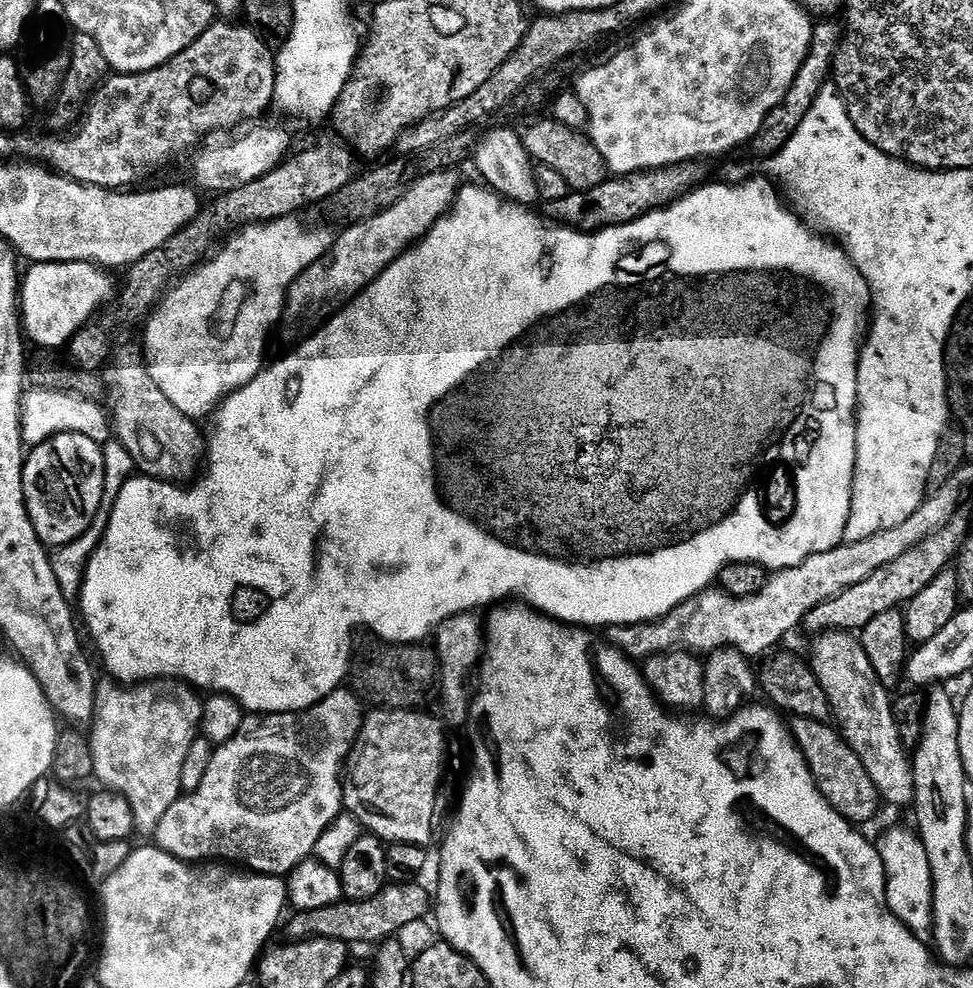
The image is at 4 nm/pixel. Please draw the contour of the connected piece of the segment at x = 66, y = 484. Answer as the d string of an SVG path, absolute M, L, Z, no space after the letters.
M60 432L48 440L35 445L27 453L22 474L24 501L30 514L30 522L34 522L34 530L38 538L46 546L63 546L72 544L92 525L96 515L102 511L104 495L104 450L82 433Z

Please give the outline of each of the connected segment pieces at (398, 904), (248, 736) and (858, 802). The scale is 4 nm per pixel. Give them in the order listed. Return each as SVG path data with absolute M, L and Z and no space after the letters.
M409 882L406 884L389 883L381 892L364 901L353 901L341 899L339 904L327 904L314 910L305 912L296 910L287 917L283 925L284 932L289 941L297 940L337 940L343 944L355 945L356 932L366 943L371 946L379 945L381 942L395 937L404 926L410 922L418 922L429 915L434 900L420 882Z
M341 686L336 689L336 691L331 692L328 697L325 698L321 704L316 704L312 708L306 709L304 712L270 712L261 715L259 718L248 718L245 719L244 725L240 728L238 734L234 734L234 738L230 738L230 742L219 745L212 753L212 760L209 762L209 768L206 770L205 777L202 778L202 784L198 786L193 792L181 795L178 800L176 800L166 814L163 814L162 820L157 824L157 830L154 835L155 847L161 848L164 852L168 852L172 856L176 856L179 860L185 862L220 862L216 860L237 860L240 864L245 864L245 869L251 870L253 873L259 874L261 876L279 876L281 878L287 877L289 872L295 870L303 860L309 859L313 855L315 850L315 843L318 842L322 834L331 826L331 824L340 817L342 809L344 808L344 784L342 783L342 773L346 768L346 761L349 755L352 753L352 748L356 745L356 739L360 733L360 727L364 725L364 717L366 715L365 705L360 699L356 697L356 693L349 690L347 687Z
M793 716L790 720L790 733L818 790L830 802L832 809L856 826L864 826L868 819L879 810L882 805L880 792L874 786L870 774L862 766L858 754L848 745L847 740L835 727L829 726L823 720L811 720L801 716Z

